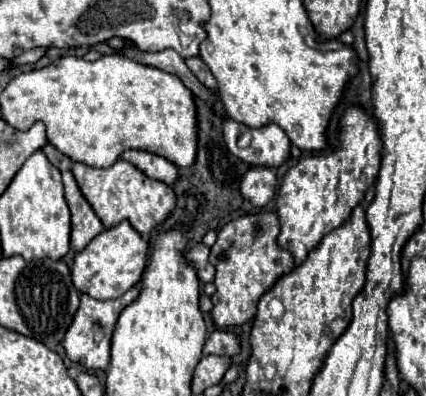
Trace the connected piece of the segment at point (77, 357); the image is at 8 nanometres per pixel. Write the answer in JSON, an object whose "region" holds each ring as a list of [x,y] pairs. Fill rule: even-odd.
{"region":[[[131,287],[123,297],[107,299],[107,301],[97,301],[89,295],[81,295],[81,303],[75,313],[75,319],[73,319],[71,327],[67,329],[67,335],[61,341],[61,345],[67,351],[67,357],[75,363],[81,363],[87,369],[107,369],[109,351],[111,351],[111,337],[113,337],[117,317],[137,295],[139,295],[139,287]]]}

